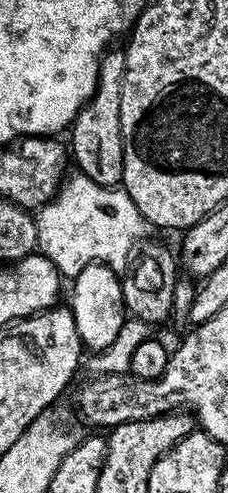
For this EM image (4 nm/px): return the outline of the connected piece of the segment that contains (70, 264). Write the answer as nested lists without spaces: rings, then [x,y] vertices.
[[[80,174],[69,176],[53,199],[36,210],[35,219],[40,255],[48,258],[65,278],[78,276],[88,264],[108,264],[111,268],[124,269],[147,229],[146,220],[124,187],[104,188]]]

